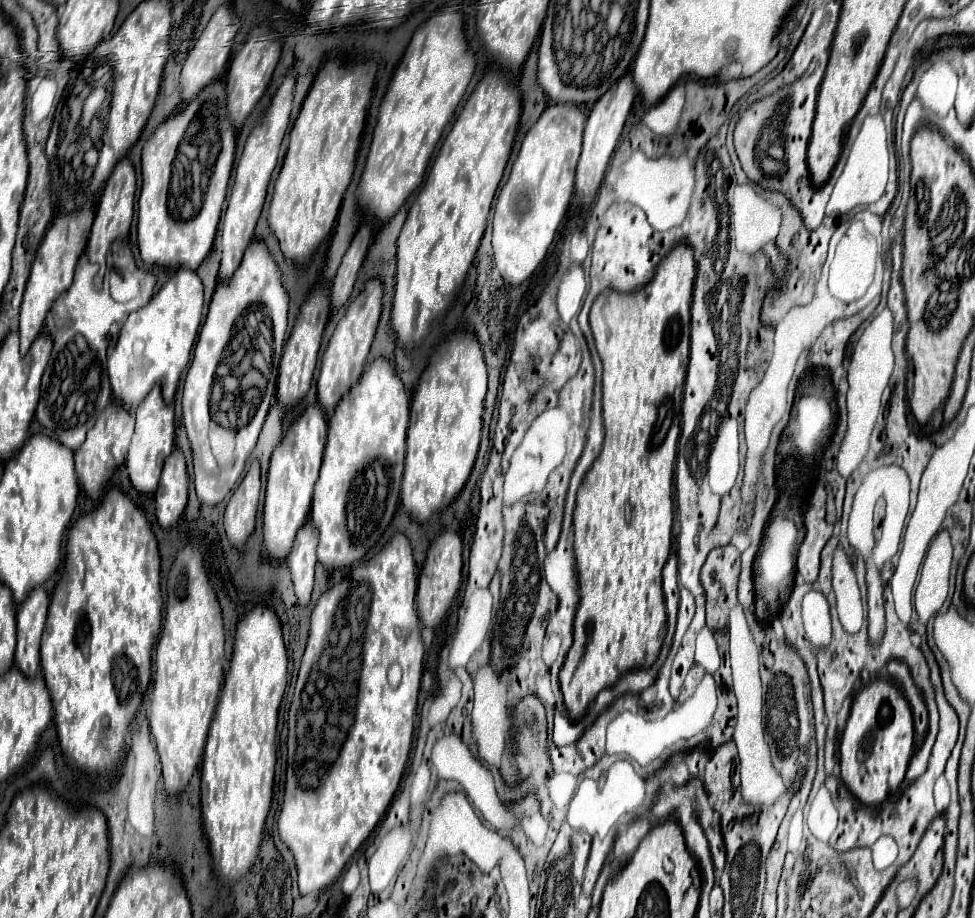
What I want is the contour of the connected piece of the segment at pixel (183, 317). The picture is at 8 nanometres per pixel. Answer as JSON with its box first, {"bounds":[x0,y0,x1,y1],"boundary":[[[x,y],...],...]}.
{"bounds":[108,267,204,409],"boundary":[[[182,267],[150,299],[142,311],[134,311],[122,325],[118,343],[108,351],[108,375],[112,395],[126,407],[136,409],[154,385],[162,387],[164,401],[174,403],[178,381],[190,361],[198,337],[204,307],[204,285],[196,271]]]}

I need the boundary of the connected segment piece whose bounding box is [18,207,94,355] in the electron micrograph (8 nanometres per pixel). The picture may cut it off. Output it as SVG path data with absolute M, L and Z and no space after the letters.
M84 207L76 213L68 213L68 215L58 215L52 223L52 227L46 231L42 245L38 247L36 259L32 263L32 271L30 271L30 279L26 283L26 293L24 293L24 301L22 301L22 309L20 309L20 353L26 355L32 341L42 333L44 329L44 319L46 313L50 311L52 303L58 299L58 295L62 295L74 279L74 269L78 263L78 257L82 255L88 235L90 235L90 227L94 221L94 211L90 207Z

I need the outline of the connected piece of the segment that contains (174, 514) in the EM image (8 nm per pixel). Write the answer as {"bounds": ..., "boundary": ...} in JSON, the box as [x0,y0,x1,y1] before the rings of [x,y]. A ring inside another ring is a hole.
{"bounds":[154,449,188,529],"boundary":[[[174,449],[172,455],[166,459],[154,499],[160,527],[170,529],[182,517],[188,503],[188,473],[180,449]]]}

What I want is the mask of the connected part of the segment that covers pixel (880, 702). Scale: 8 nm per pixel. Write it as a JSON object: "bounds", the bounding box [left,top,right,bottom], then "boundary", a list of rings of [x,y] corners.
{"bounds":[839,679,914,805],"boundary":[[[884,679],[872,681],[856,695],[850,711],[850,719],[847,720],[846,729],[839,741],[840,775],[843,783],[862,803],[880,805],[890,791],[890,783],[888,783],[890,769],[896,767],[898,771],[906,773],[906,765],[912,757],[912,743],[914,743],[914,723],[912,723],[912,711],[908,707],[908,701],[902,699],[900,691],[892,683]]]}

